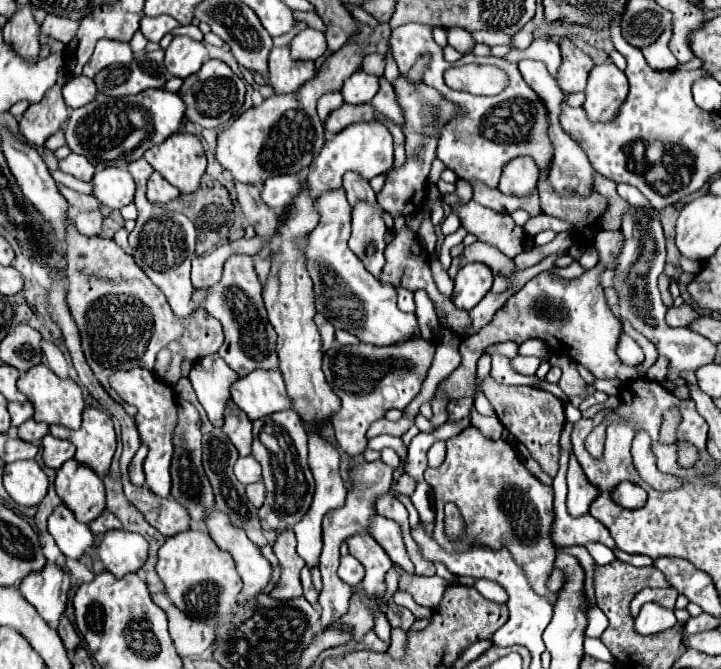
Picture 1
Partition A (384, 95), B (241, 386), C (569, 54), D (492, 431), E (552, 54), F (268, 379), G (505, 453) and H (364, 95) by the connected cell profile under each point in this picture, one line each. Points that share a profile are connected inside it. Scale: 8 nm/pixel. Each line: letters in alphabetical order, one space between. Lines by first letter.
A
B F
C
D
E
G
H

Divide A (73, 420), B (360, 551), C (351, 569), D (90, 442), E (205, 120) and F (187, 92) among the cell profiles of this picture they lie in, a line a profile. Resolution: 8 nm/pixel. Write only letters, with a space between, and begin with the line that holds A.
A
B
C
D
E F

